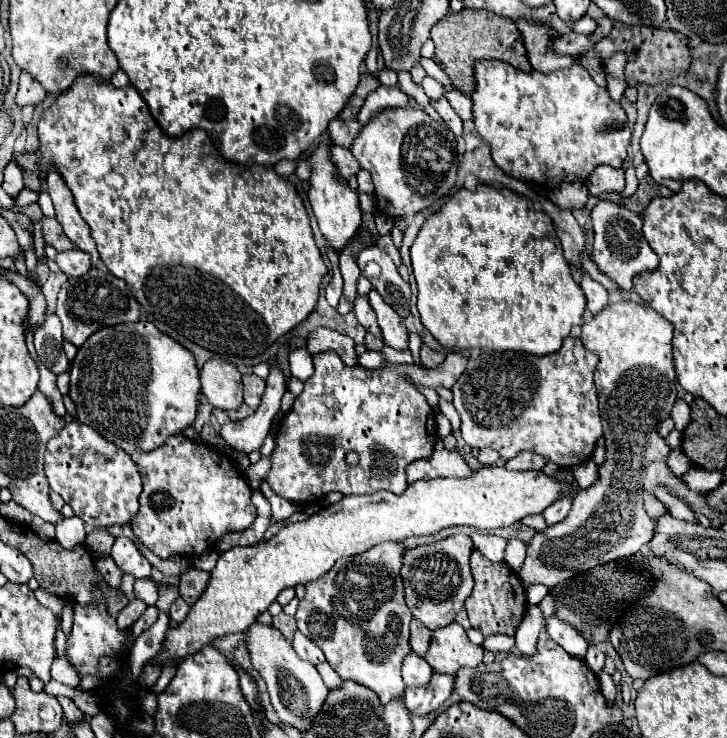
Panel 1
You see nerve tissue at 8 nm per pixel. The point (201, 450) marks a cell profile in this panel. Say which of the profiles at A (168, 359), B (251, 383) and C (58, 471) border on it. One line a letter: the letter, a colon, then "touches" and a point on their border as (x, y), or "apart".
A: touches (158, 446)
B: apart
C: touches (141, 488)

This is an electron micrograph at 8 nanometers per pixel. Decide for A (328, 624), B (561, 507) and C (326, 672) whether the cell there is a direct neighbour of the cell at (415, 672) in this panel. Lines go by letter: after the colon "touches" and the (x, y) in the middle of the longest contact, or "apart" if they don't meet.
A: touches (401, 667)
B: apart
C: apart

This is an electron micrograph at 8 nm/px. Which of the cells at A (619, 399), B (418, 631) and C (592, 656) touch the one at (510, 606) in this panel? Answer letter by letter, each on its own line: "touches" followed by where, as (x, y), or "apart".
A: touches (520, 580)
B: apart
C: apart

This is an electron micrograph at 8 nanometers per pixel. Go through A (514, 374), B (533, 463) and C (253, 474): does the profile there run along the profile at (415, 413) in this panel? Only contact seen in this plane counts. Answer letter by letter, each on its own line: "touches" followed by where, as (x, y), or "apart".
A: touches (460, 374)
B: apart
C: touches (270, 467)

